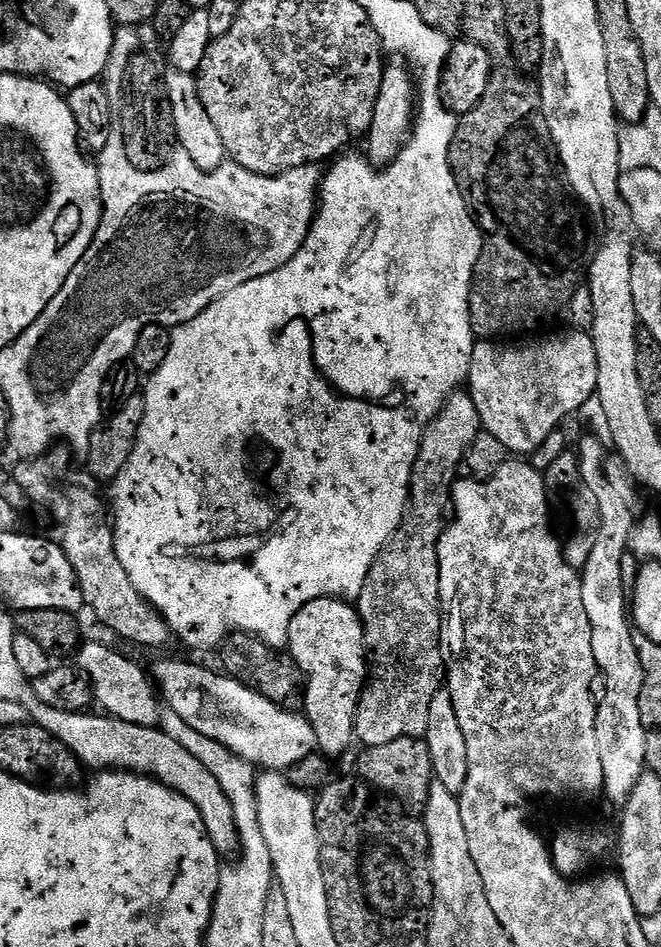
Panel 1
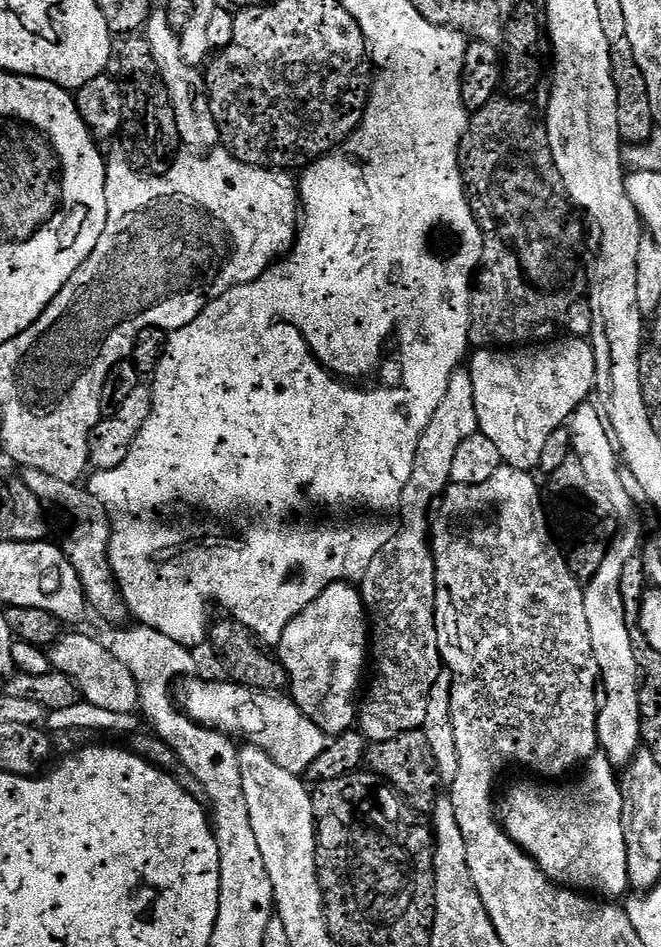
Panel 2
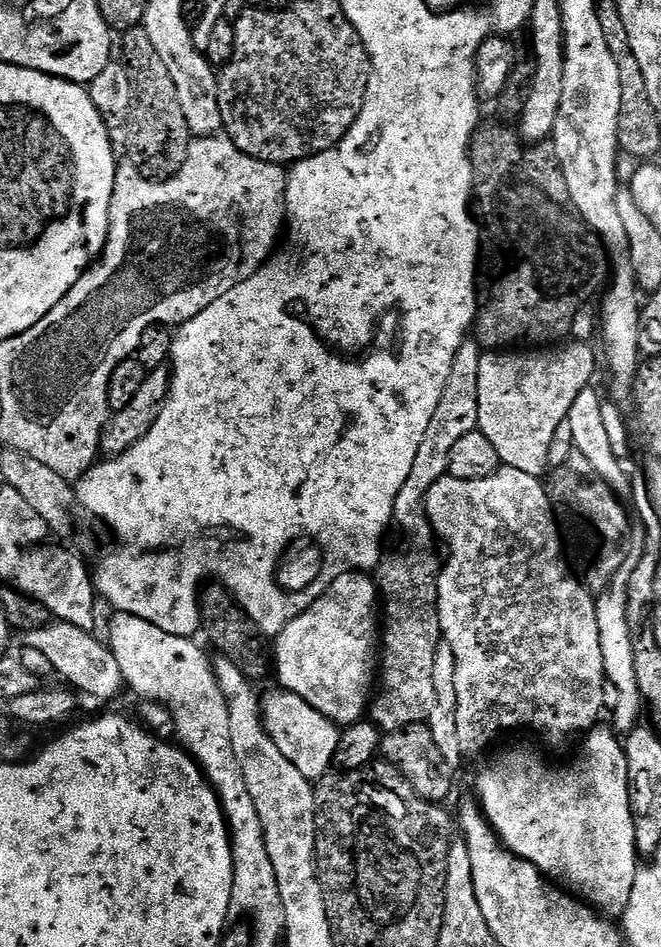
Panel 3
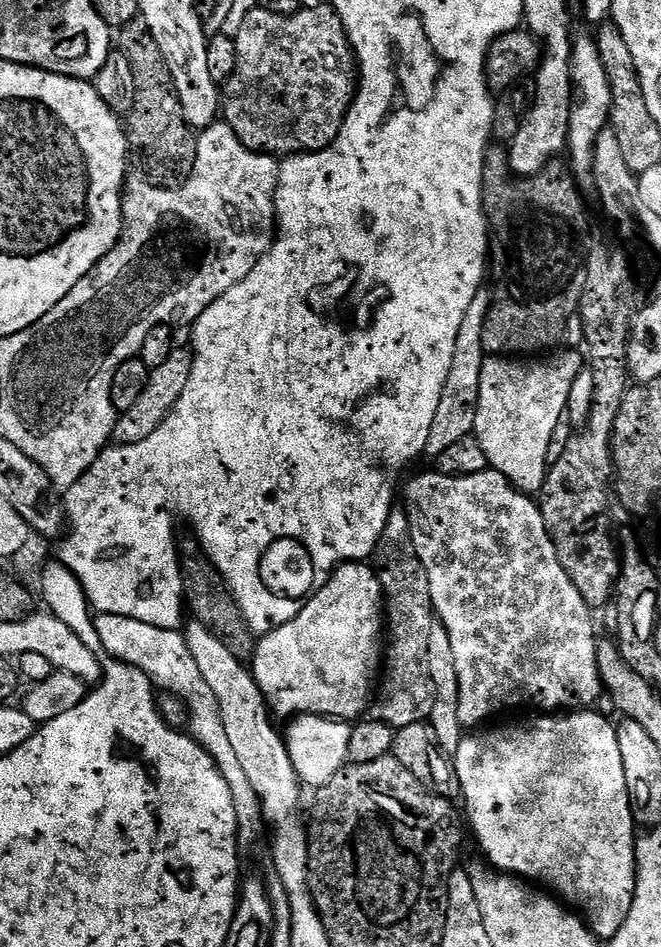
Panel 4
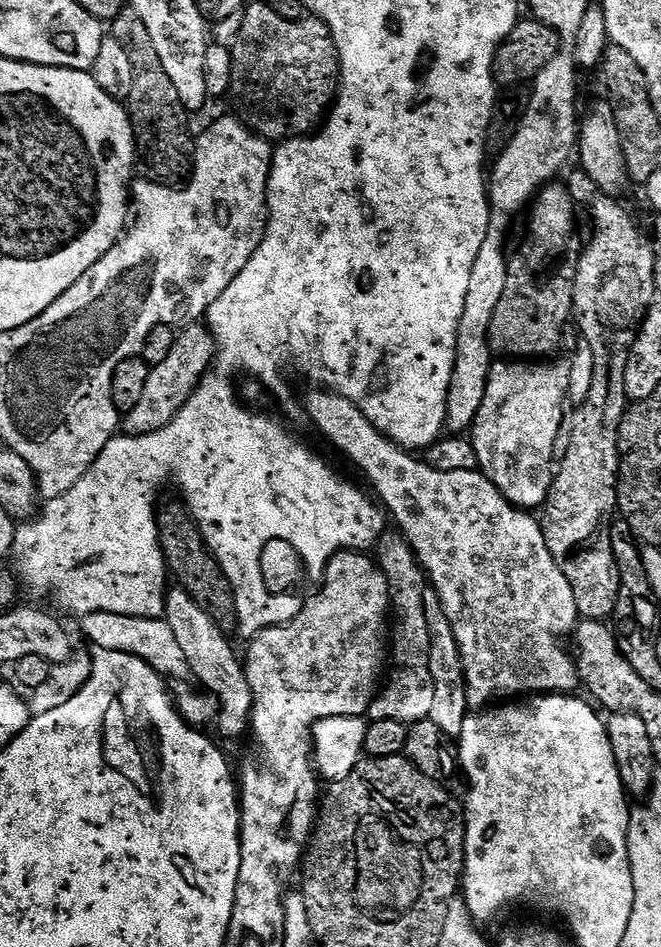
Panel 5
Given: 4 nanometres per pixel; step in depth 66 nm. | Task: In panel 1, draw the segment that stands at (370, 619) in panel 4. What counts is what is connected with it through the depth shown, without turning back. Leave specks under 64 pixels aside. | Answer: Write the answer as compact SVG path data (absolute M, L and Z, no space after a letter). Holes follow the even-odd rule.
M335 596L311 600L302 606L302 610L298 610L298 614L294 614L290 622L287 651L306 677L306 687L302 692L302 701L304 700L302 712L312 722L319 751L329 758L342 755L351 744L354 744L353 729L348 727L340 732L338 721L332 720L328 724L328 715L331 714L332 708L344 708L348 718L355 717L364 685L368 683L368 651L364 648L364 623L360 620L359 611L349 601Z

